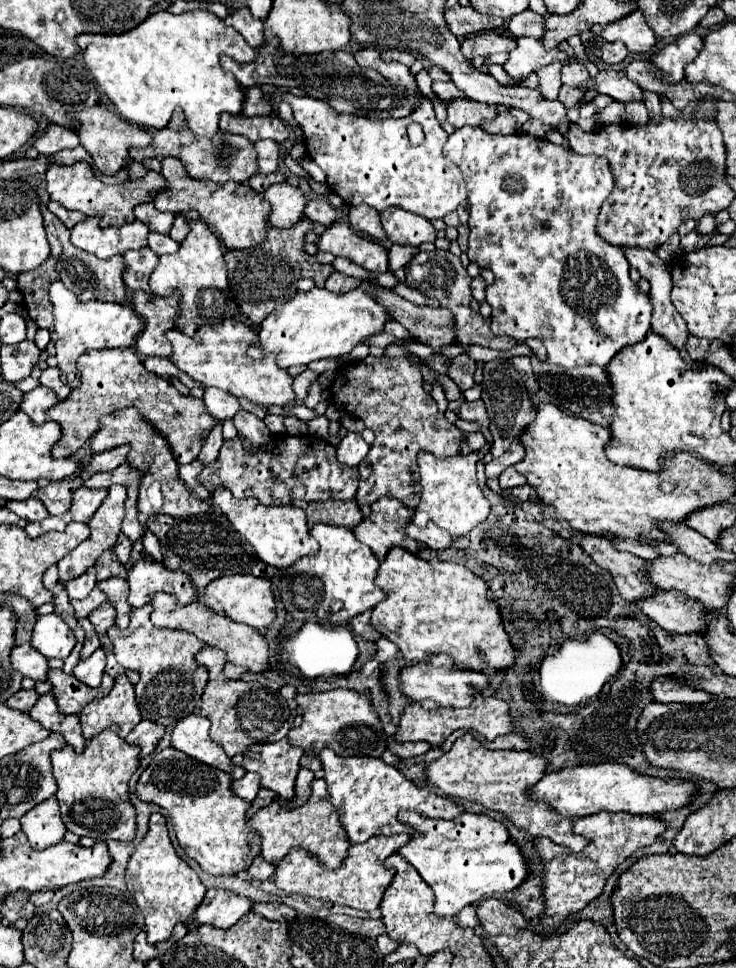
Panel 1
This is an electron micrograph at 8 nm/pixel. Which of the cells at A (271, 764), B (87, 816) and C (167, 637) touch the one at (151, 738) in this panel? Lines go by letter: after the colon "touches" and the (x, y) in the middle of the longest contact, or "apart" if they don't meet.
A: apart
B: touches (134, 746)
C: touches (154, 722)

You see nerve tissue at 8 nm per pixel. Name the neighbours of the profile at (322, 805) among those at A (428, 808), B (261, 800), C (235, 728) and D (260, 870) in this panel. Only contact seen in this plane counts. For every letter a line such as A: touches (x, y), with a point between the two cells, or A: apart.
A: touches (336, 812)
B: touches (259, 809)
C: apart
D: touches (265, 860)

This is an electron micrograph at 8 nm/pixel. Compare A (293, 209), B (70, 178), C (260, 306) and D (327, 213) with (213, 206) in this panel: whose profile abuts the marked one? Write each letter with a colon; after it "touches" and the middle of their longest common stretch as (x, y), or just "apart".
A: touches (269, 209)
B: touches (159, 190)
C: touches (253, 246)
D: apart

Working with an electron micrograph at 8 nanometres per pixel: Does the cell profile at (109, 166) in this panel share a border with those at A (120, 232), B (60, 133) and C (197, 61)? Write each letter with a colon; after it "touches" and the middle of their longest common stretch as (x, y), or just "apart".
A: apart
B: touches (77, 136)
C: touches (129, 121)

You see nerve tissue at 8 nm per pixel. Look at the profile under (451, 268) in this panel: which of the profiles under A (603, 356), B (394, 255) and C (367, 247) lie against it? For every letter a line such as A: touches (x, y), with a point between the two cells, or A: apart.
A: touches (499, 334)
B: touches (411, 259)
C: apart

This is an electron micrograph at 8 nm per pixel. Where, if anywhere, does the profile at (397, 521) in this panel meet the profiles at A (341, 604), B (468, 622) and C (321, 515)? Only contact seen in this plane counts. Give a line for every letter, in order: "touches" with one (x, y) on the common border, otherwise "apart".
A: touches (365, 545)
B: touches (407, 551)
C: touches (359, 523)

